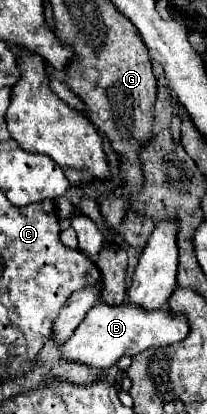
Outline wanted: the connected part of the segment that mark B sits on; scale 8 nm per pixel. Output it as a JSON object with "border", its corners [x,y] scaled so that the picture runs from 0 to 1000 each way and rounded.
{"border":[[[469,732],[420,751],[401,780],[362,795],[343,819],[295,838],[304,867],[420,882],[440,891],[527,891],[565,882],[594,857],[662,857],[729,838],[797,838],[874,824],[913,804],[913,785],[894,771],[807,761],[807,746],[700,751],[652,737],[575,737],[527,742],[507,732]]]}

